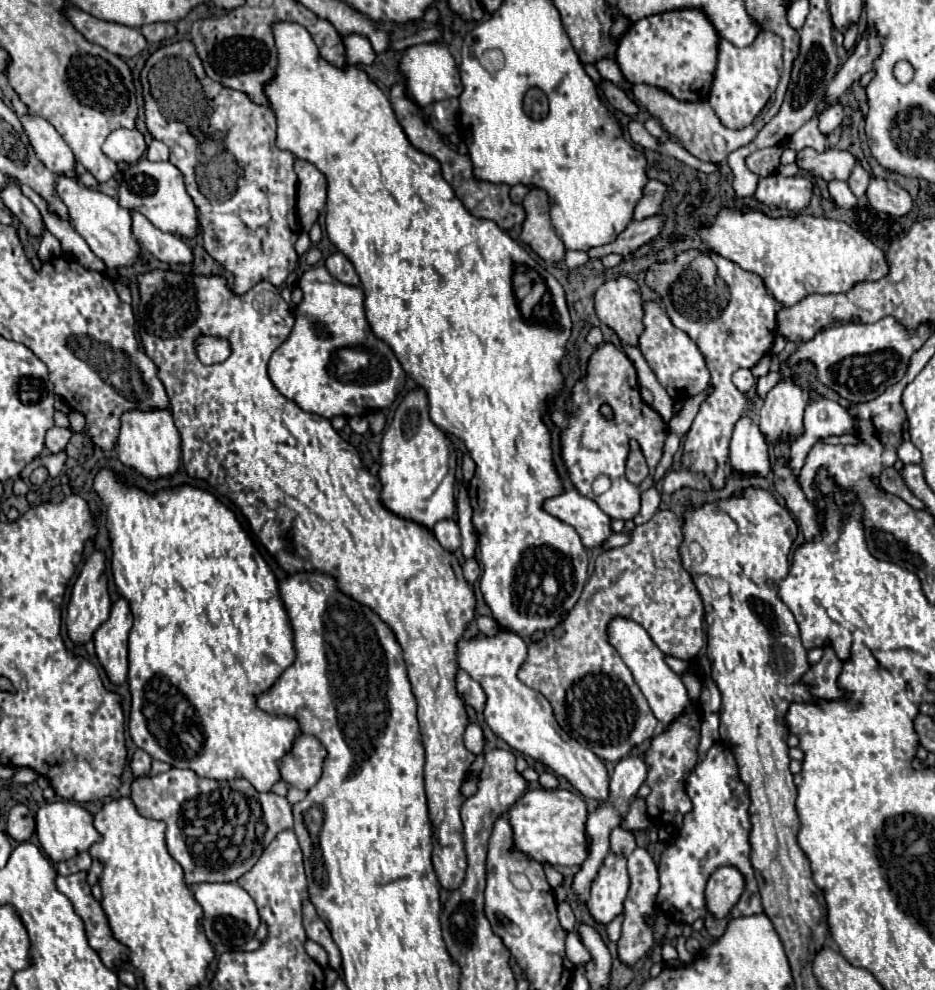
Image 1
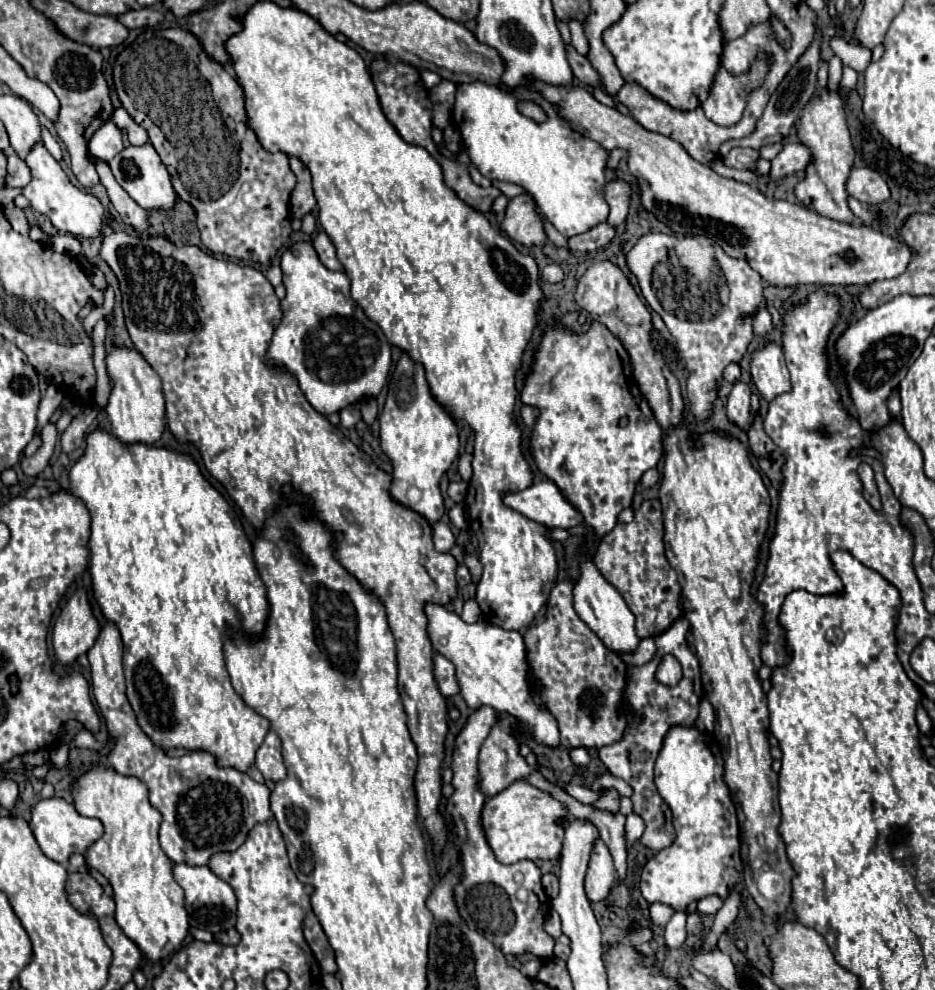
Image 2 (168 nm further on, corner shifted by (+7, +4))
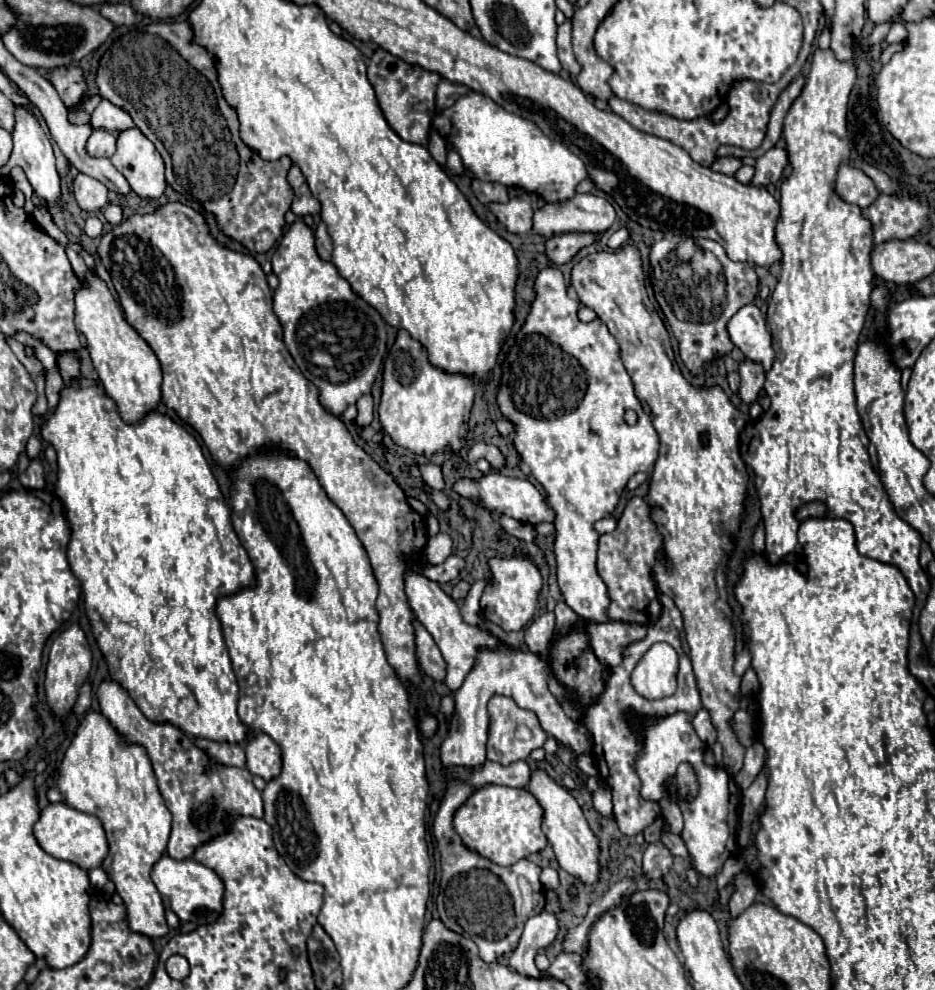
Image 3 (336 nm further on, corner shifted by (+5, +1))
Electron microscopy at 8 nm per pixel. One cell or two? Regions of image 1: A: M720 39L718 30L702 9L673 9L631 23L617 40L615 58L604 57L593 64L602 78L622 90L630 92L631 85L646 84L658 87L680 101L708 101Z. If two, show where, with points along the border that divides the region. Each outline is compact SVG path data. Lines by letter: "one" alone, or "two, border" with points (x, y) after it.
A: two, border (615, 58), (614, 60), (622, 75), (631, 84)

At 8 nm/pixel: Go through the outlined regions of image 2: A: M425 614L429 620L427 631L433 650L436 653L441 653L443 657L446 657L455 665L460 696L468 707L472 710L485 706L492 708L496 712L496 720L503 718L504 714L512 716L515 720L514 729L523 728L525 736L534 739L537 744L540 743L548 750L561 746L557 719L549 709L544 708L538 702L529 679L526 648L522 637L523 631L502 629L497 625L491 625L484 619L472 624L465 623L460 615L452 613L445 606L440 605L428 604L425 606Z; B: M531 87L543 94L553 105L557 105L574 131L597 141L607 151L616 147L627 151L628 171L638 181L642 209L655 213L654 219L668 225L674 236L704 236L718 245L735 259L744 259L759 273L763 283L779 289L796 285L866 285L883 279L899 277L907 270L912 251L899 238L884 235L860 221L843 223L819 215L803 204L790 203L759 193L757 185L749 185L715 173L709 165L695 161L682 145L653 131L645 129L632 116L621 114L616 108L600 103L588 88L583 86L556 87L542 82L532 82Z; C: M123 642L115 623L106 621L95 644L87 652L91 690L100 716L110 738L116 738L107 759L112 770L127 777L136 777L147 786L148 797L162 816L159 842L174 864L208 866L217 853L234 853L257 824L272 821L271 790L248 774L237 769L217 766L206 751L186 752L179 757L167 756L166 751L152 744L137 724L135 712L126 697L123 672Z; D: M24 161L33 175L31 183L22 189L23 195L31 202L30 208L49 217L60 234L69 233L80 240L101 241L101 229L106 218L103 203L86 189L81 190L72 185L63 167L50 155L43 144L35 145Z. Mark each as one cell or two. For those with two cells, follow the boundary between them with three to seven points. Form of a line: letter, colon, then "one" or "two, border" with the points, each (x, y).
A: one
B: one
C: one
D: one

